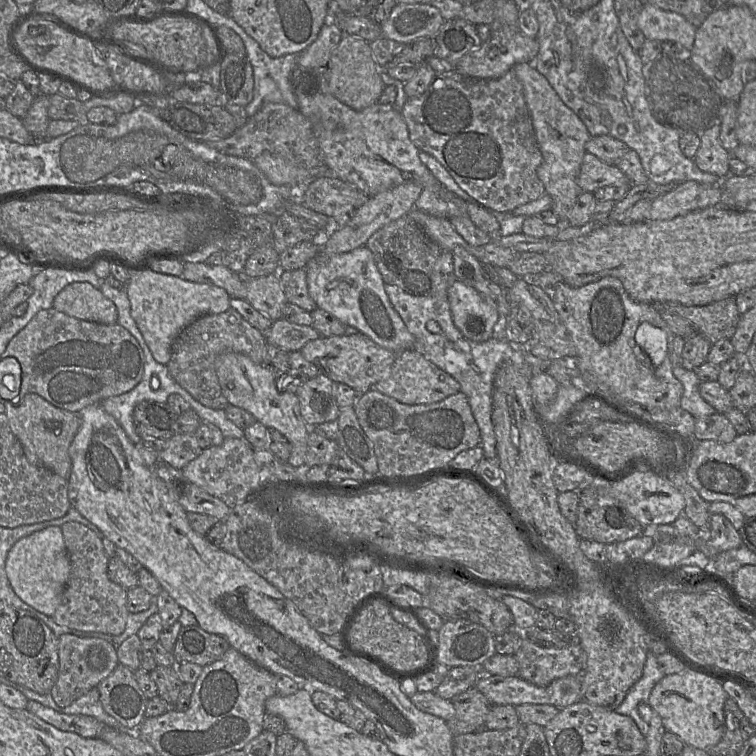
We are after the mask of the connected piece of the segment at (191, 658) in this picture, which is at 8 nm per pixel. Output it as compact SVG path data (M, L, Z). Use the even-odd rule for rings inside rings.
M196 624L182 626L172 653L176 664L190 662L204 667L220 659L230 647L225 637L208 633Z

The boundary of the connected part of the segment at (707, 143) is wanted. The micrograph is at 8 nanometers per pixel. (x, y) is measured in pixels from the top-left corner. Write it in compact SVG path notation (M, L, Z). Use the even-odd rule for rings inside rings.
M714 125L701 135L700 147L693 158L698 168L725 179L730 174L729 159L732 156L720 142L721 125Z

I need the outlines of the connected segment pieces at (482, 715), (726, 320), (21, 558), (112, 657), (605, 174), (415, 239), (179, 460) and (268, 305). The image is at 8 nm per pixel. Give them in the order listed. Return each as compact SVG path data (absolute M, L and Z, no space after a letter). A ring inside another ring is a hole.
M475 686L454 696L451 702L455 715L446 723L454 736L474 732L479 726L485 725L492 706Z
M735 297L704 306L684 306L675 302L666 302L668 309L690 321L696 331L705 336L711 344L720 339L731 339L734 335L740 313Z
M50 526L18 540L9 550L5 571L15 594L39 612L52 617L61 603L71 564L61 527Z
M73 634L59 636L59 671L51 689L54 702L60 707L71 705L79 697L108 677L119 664L117 649L107 640L95 637L78 637Z
M589 152L584 154L577 184L584 192L589 193L604 186L632 185L618 167L606 164Z
M408 215L386 224L366 242L385 284L396 285L412 295L435 295L447 291L457 280L452 252L441 248Z
M175 434L168 440L167 447L160 451L160 459L181 470L197 458L202 450L193 434Z
M279 274L246 279L246 300L271 320L282 318L283 307L288 302L280 285Z

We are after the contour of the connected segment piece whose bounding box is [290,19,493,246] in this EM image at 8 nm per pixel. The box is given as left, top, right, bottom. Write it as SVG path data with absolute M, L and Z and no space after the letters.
M329 19L322 26L316 40L299 53L290 81L298 110L312 124L323 160L331 171L329 178L338 178L356 187L369 197L405 183L417 183L429 188L449 207L449 220L457 233L471 246L482 246L493 237L479 229L467 214L468 203L448 190L419 158L419 149L409 137L409 130L401 112L392 105L375 103L356 111L340 102L328 89L327 72L332 50L344 32Z

